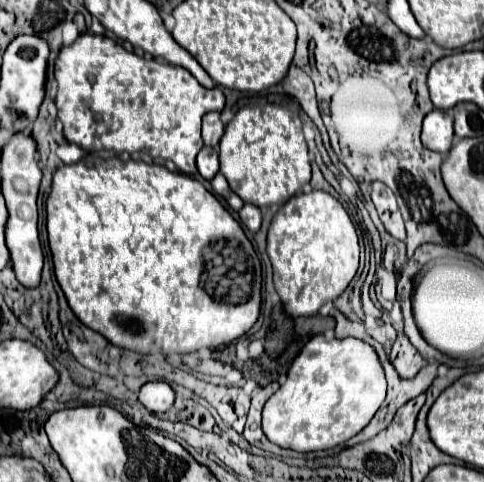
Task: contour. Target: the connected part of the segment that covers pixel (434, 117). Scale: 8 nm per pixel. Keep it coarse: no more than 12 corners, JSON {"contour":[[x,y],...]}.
{"contour":[[431,110],[423,120],[423,144],[447,154],[453,146],[453,116]]}

